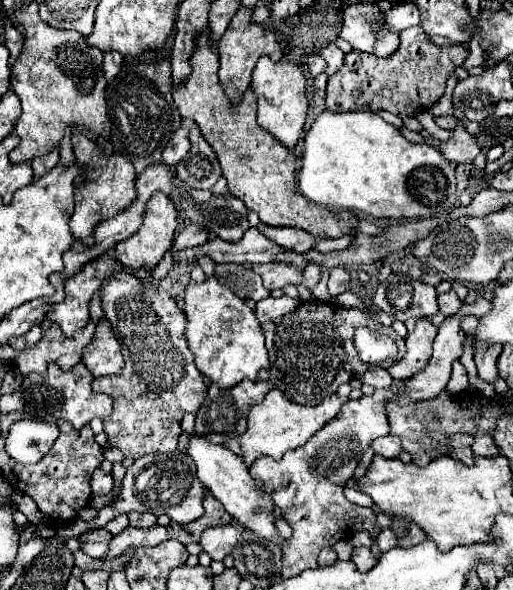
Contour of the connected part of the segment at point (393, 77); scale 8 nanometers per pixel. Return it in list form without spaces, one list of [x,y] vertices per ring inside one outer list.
[[[409,27],[401,33],[399,49],[389,57],[375,57],[371,53],[351,51],[345,55],[343,65],[329,77],[327,83],[327,109],[351,111],[371,109],[389,111],[401,119],[415,113],[429,111],[445,91],[445,81],[451,71],[461,67],[469,49],[465,45],[437,47],[421,27]]]

